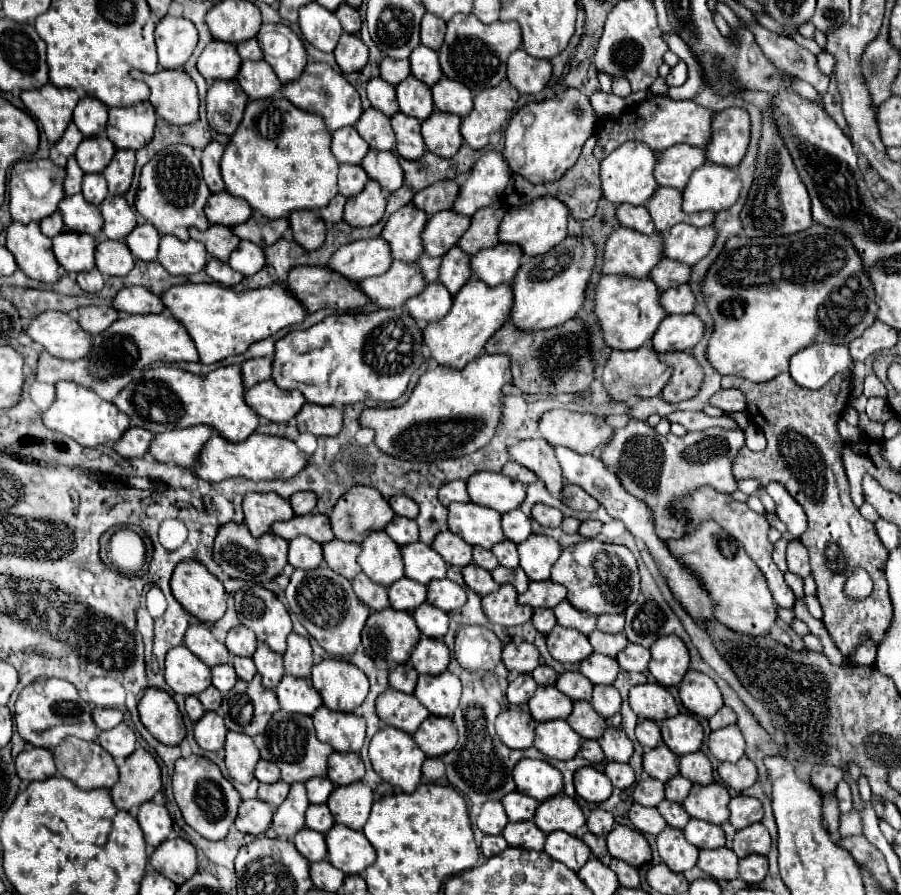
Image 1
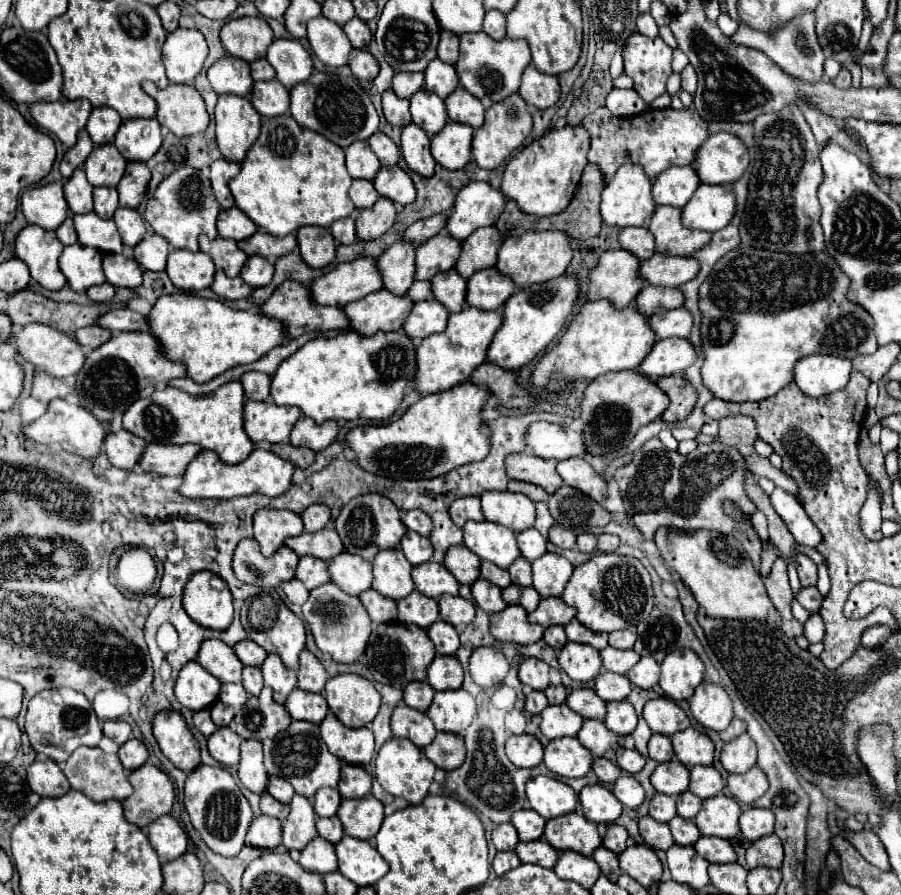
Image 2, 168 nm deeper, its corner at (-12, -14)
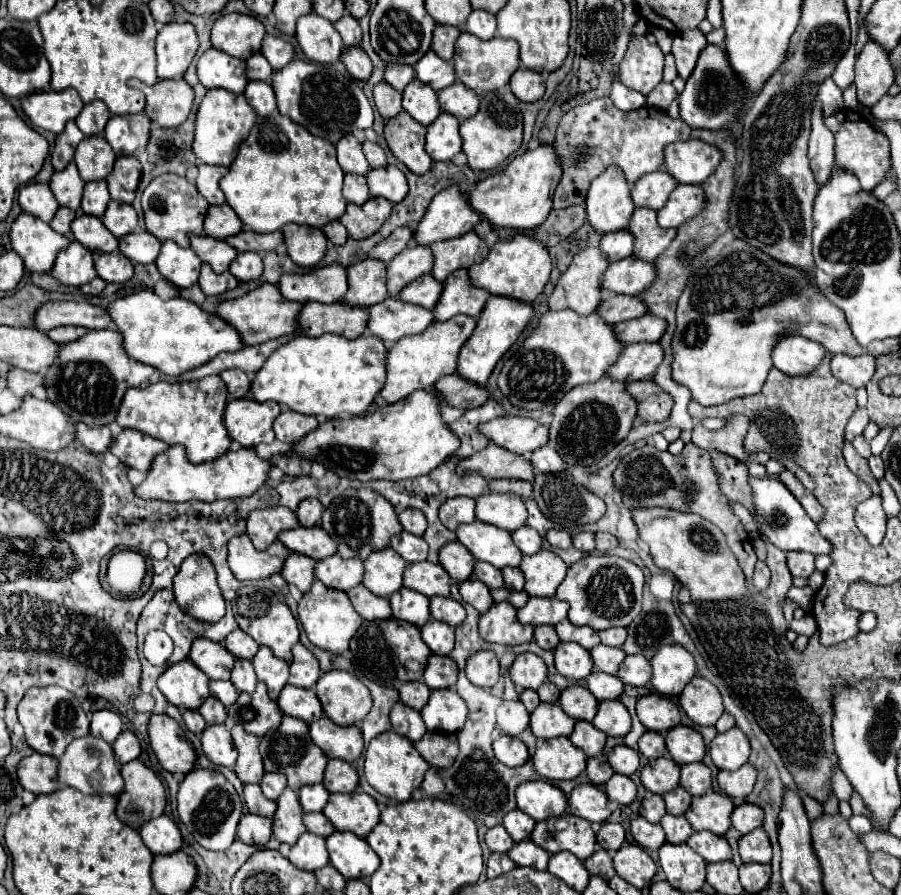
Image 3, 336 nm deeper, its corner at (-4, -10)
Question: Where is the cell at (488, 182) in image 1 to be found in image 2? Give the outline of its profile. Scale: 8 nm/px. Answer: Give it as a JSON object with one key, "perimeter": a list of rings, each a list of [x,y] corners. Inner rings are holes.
{"perimeter":[[[468,183],[456,197],[456,205],[448,215],[446,231],[458,241],[464,241],[476,229],[494,225],[498,215],[502,215],[506,201],[508,199],[502,191],[494,189],[490,183]]]}

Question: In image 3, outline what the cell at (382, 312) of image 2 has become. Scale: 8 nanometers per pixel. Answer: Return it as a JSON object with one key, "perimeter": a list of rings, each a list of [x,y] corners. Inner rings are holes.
{"perimeter":[[[304,303],[298,313],[296,325],[298,333],[308,337],[320,337],[324,333],[342,335],[346,339],[356,339],[366,329],[368,309],[354,309],[340,303]]]}

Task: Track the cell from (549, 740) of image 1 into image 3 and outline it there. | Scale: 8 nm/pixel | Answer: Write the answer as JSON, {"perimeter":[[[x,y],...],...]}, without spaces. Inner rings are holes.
{"perimeter":[[[568,737],[542,741],[534,753],[534,767],[546,781],[576,779],[586,769],[586,755]]]}

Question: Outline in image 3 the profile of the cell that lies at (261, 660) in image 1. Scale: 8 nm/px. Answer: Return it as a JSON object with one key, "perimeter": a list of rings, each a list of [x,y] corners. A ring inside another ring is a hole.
{"perimeter":[[[260,647],[258,653],[252,659],[254,671],[258,681],[264,681],[268,685],[270,699],[278,699],[282,687],[288,681],[288,663],[274,657],[268,647]]]}

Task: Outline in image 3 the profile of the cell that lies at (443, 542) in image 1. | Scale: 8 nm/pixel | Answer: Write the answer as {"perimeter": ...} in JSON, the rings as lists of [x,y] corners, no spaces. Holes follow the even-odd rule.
{"perimeter":[[[458,541],[454,543],[446,543],[440,549],[440,565],[448,571],[448,575],[452,579],[456,579],[458,583],[466,581],[472,571],[474,571],[474,563],[476,559],[472,557],[472,553]]]}

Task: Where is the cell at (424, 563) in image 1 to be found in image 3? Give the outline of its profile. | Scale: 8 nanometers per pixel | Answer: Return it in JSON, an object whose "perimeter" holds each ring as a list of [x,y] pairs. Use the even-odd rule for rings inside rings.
{"perimeter":[[[430,561],[408,563],[404,569],[404,587],[414,589],[426,597],[450,595],[450,577],[442,565],[434,565]]]}

